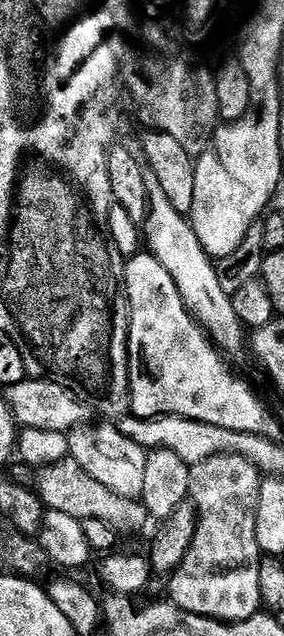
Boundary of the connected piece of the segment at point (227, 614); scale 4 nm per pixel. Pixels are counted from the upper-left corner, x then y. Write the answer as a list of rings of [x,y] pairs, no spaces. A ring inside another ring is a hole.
[[[236,453],[208,456],[190,465],[189,499],[198,514],[198,529],[180,566],[169,573],[169,603],[212,620],[247,620],[259,615],[260,566],[264,554],[256,542],[256,510],[264,476],[251,460]]]

